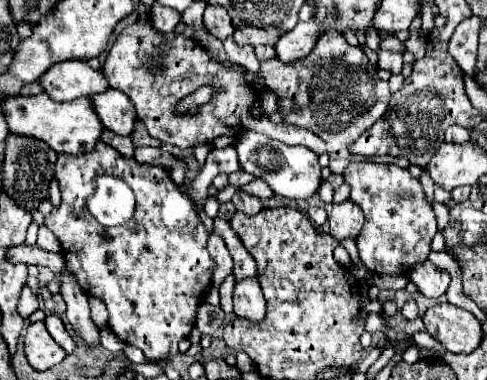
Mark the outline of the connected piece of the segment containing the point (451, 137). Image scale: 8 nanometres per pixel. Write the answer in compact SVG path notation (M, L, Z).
M452 125L452 127L448 127L448 131L446 131L446 143L462 145L462 143L466 143L468 139L470 139L470 131L464 129L464 127Z

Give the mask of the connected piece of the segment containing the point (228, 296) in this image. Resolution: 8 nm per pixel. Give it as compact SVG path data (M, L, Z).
M230 275L228 281L220 285L220 307L228 317L232 317L232 291L234 291L234 277Z

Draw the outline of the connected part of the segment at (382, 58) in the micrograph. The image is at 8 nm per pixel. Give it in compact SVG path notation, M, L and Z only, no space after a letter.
M378 51L378 67L390 71L392 75L398 75L402 71L402 55L392 51Z

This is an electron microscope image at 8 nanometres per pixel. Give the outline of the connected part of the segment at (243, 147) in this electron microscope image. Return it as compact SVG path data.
M248 131L248 135L238 135L236 149L238 149L240 167L252 173L254 177L264 179L276 195L282 195L288 199L310 199L322 183L318 155L308 151L306 147L300 147L300 145L290 147L280 141L268 139L266 135Z

